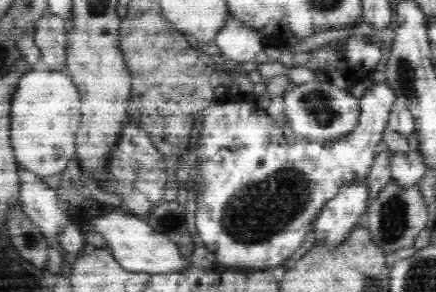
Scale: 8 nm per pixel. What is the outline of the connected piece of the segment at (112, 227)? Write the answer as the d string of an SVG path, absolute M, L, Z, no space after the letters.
M113 211L91 219L87 228L102 235L106 240L106 246L113 252L114 259L118 261L119 266L129 272L145 272L153 276L159 273L183 271L189 264L179 253L177 245L166 234L153 231L145 217L141 215Z

